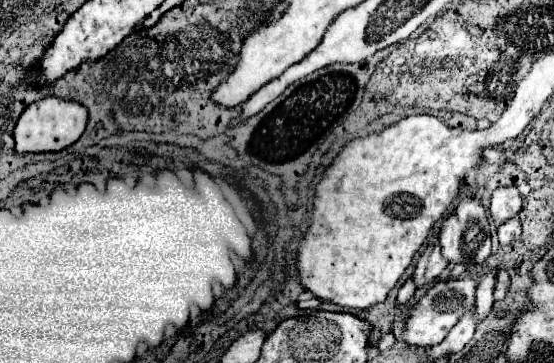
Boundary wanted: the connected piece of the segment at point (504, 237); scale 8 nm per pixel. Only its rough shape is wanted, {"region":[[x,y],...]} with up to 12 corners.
{"region":[[508,219],[498,227],[500,245],[520,239],[518,219]]}

